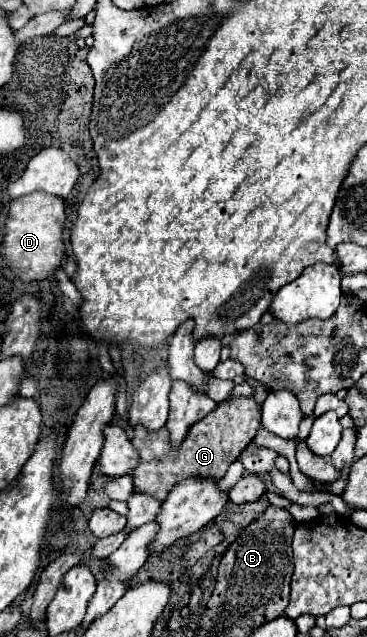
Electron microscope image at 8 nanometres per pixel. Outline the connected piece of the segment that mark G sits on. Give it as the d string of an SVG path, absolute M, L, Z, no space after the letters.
M230 397L218 403L214 411L210 411L204 419L196 421L188 429L184 441L178 447L170 445L168 427L148 431L146 427L136 425L132 435L132 443L140 453L140 465L132 473L136 491L150 493L164 501L170 489L176 483L184 481L186 477L222 479L230 463L236 461L240 453L250 445L258 427L260 427L260 403L254 397Z

